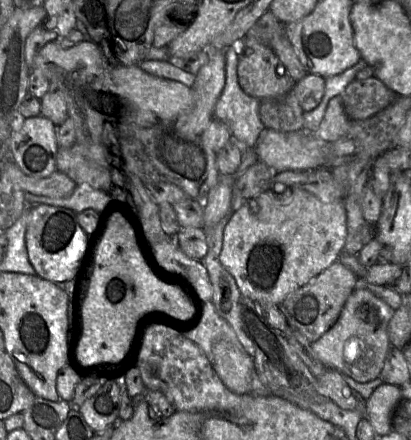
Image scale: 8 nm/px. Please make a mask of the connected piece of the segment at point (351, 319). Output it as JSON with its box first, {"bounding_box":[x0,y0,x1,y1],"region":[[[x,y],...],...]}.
{"bounding_box":[311,288,395,382],"region":[[[355,288],[348,297],[336,323],[311,344],[311,354],[323,365],[338,370],[357,382],[380,377],[391,344],[388,324],[395,309],[367,289]]]}

